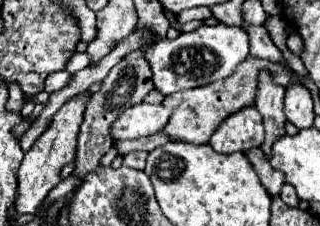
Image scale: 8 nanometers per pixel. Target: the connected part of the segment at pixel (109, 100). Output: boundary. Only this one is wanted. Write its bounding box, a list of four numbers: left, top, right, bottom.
[72,28,158,178]

